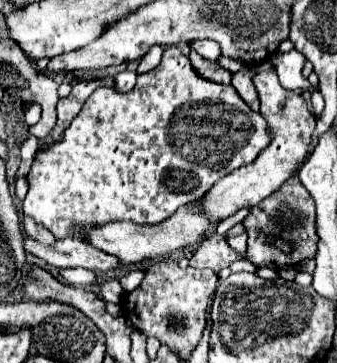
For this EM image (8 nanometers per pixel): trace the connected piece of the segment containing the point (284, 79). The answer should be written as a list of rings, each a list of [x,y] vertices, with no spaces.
[[[291,49],[287,53],[275,53],[271,61],[285,89],[307,89],[309,93],[315,93],[315,87],[301,75],[305,57],[297,49]]]

